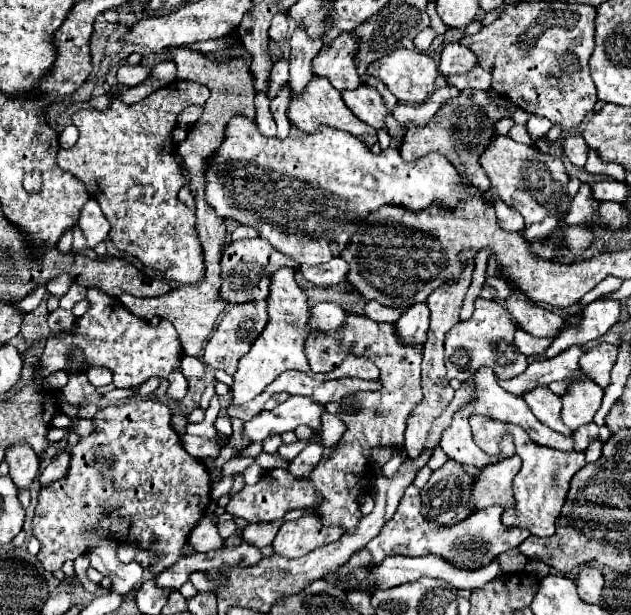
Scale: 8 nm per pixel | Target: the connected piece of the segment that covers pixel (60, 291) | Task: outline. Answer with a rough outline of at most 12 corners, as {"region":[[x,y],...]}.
{"region":[[70,274],[58,278],[46,284],[52,296],[62,298],[72,284]]}

